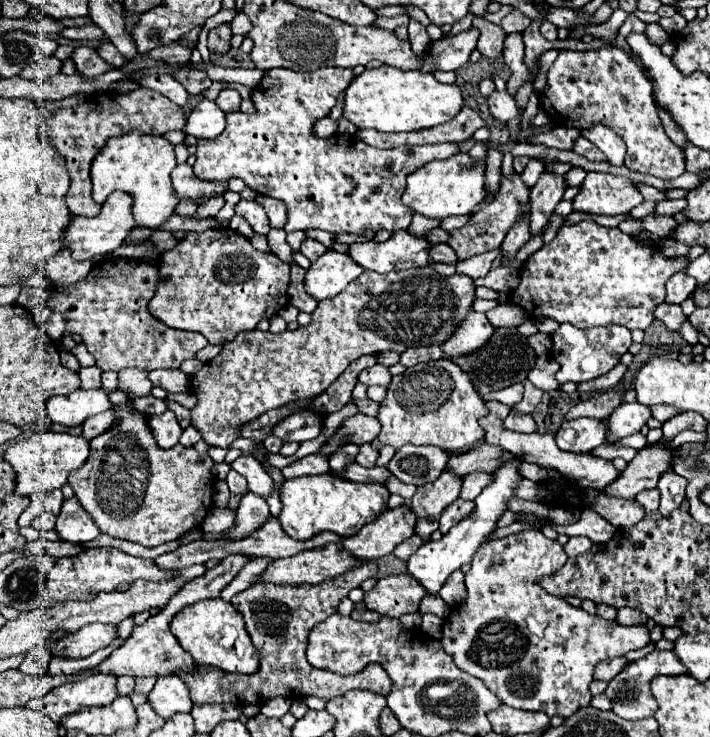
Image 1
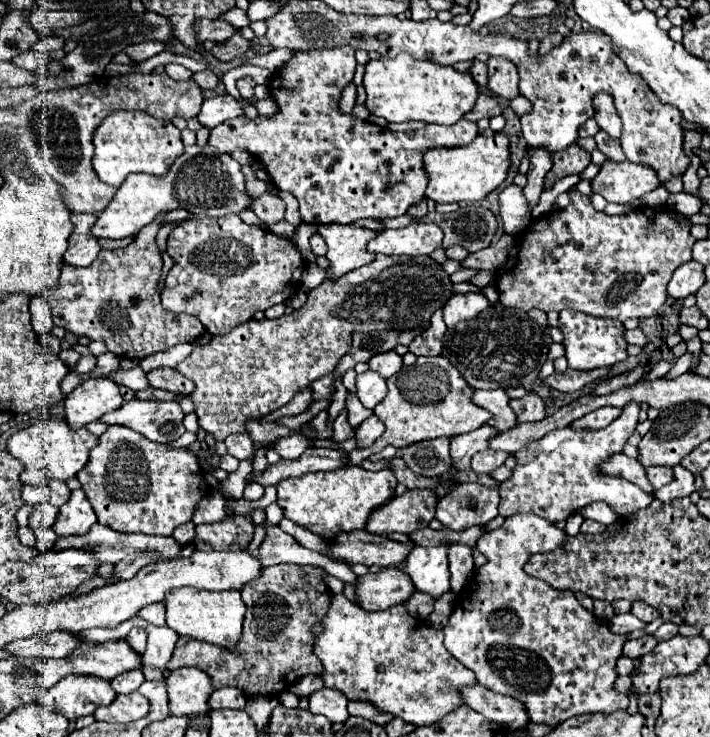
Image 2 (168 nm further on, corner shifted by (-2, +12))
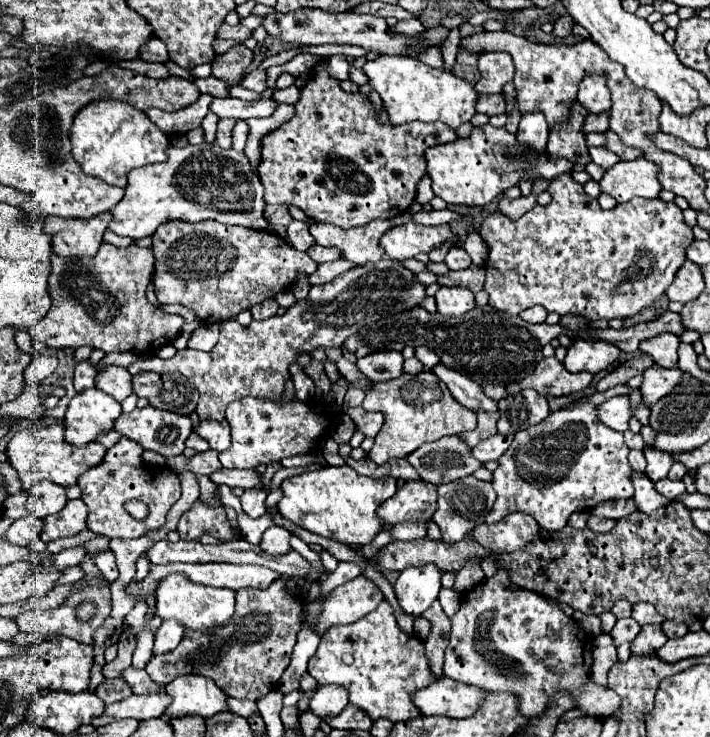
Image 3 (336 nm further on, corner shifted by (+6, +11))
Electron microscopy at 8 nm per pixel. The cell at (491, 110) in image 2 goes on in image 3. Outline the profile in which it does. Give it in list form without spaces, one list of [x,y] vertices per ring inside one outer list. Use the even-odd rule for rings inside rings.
[[[502,93],[498,95],[480,95],[476,111],[486,113],[486,115],[500,115],[506,109],[506,99]]]

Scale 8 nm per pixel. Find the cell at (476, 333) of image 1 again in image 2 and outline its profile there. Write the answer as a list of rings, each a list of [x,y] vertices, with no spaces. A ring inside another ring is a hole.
[[[456,294],[444,306],[444,322],[448,328],[454,328],[458,322],[468,322],[476,318],[488,306],[490,302],[484,294]]]

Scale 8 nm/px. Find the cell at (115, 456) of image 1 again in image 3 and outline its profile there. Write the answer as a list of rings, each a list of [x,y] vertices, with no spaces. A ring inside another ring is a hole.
[[[132,439],[118,441],[114,447],[106,451],[104,463],[100,463],[96,469],[90,469],[80,477],[78,487],[82,489],[82,501],[88,507],[88,529],[106,535],[106,537],[120,537],[120,539],[136,539],[146,535],[148,531],[156,531],[164,527],[166,523],[166,513],[170,507],[180,499],[180,481],[178,475],[166,467],[146,467],[140,459],[142,447],[136,445]],[[126,499],[142,499],[150,515],[144,521],[132,519],[126,509],[124,501]]]

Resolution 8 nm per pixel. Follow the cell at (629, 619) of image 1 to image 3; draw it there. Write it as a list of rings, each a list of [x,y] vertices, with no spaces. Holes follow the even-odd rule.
[[[636,603],[632,617],[638,621],[638,625],[650,625],[650,623],[664,623],[666,617],[656,611],[654,605],[650,603]]]

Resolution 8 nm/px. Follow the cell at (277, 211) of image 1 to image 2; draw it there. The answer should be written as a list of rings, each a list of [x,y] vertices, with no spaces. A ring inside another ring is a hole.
[[[278,192],[278,196],[284,200],[284,204],[286,204],[286,212],[284,212],[284,220],[288,222],[288,224],[292,224],[292,226],[298,226],[302,220],[300,220],[300,214],[298,214],[298,202],[296,202],[296,198],[292,196],[292,194],[288,194],[288,192]]]

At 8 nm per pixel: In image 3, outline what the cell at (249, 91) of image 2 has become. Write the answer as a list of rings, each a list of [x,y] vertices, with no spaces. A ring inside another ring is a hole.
[[[254,69],[254,71],[246,73],[244,81],[242,81],[242,87],[252,89],[256,93],[264,93],[266,91],[266,71],[264,69]]]

